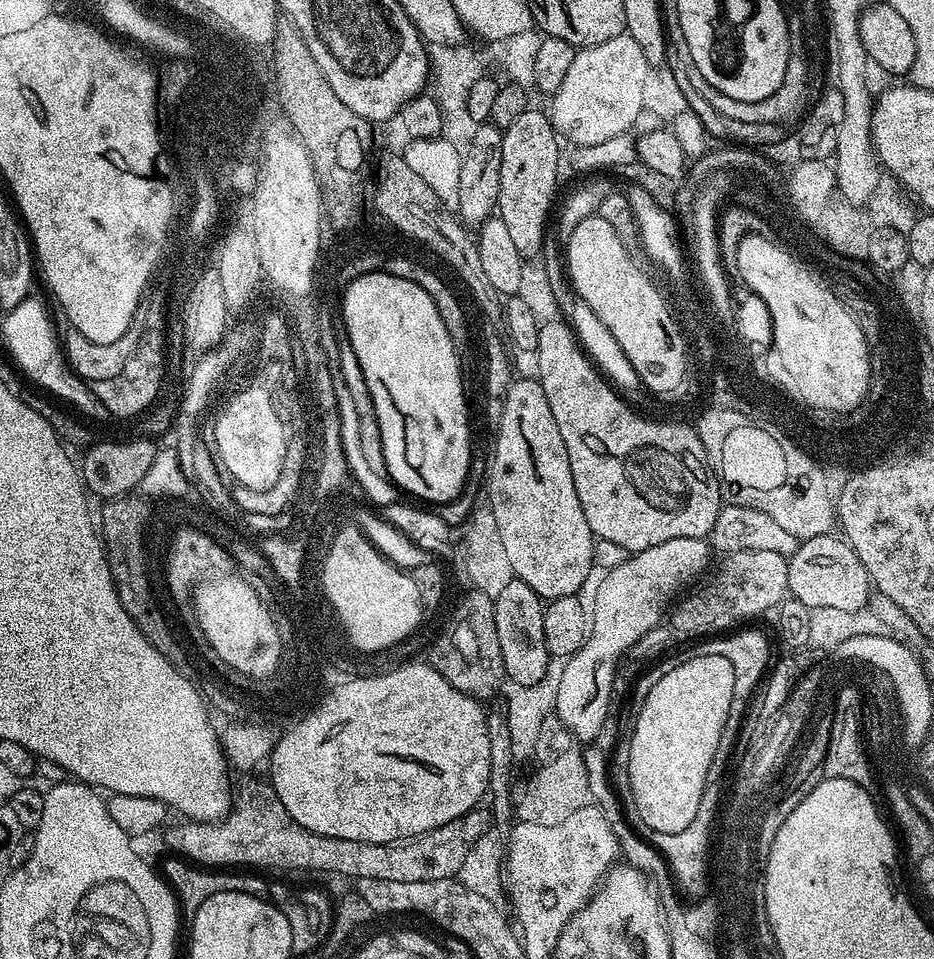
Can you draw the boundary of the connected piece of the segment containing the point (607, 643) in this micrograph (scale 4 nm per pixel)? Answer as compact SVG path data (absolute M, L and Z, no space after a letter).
M703 537L670 539L668 542L659 543L658 546L629 555L628 560L620 566L603 573L604 578L599 582L594 594L588 639L563 663L565 666L554 686L554 713L577 741L580 739L584 744L588 744L596 740L595 737L601 732L610 712L618 660L635 647L642 635L661 623L664 604L684 584L705 570L710 554L712 555L711 545Z

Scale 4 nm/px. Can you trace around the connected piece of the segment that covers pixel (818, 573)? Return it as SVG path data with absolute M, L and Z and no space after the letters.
M830 535L801 540L796 545L796 553L787 557L787 561L789 578L786 592L791 599L811 609L826 607L853 614L859 613L859 608L869 607L874 585L868 578L866 566L852 556L846 541Z

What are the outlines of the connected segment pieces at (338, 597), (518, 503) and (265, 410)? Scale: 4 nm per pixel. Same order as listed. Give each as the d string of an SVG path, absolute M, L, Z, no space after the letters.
M349 526L342 529L333 538L332 543L327 545L327 549L330 552L330 558L327 558L328 593L331 593L332 600L335 601L340 616L343 616L344 624L347 625L352 640L356 642L357 653L380 652L383 648L406 639L419 626L422 605L411 575L385 559L359 528Z
M513 379L505 395L500 424L494 431L492 465L488 468L488 497L486 503L494 512L494 519L502 536L502 550L506 550L513 567L515 579L526 582L540 599L547 602L554 598L577 595L580 587L594 572L592 547L594 537L582 514L578 490L574 490L574 474L566 454L566 442L558 434L558 422L550 411L550 402L542 390L539 379Z
M260 382L246 387L229 398L224 413L216 420L214 452L223 471L228 471L236 484L265 492L276 485L282 474L285 444L280 436L280 424L276 424L276 416L272 416L272 408L268 408L269 392L264 392Z

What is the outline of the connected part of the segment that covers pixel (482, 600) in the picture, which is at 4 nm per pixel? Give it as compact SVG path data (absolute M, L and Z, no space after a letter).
M469 591L457 602L448 625L433 642L426 660L434 670L438 670L438 674L442 674L442 678L446 678L446 682L450 682L450 686L454 686L454 690L462 690L462 694L488 702L506 684L502 646L498 646L498 626L494 622L496 605L486 593Z

